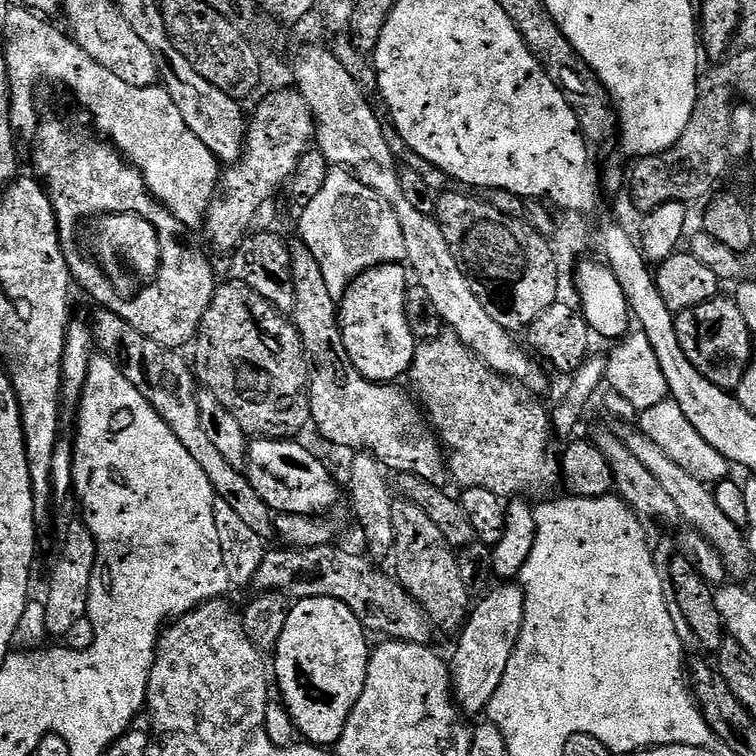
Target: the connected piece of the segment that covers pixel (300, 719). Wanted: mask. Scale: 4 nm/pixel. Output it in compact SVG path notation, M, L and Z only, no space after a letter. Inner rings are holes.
M306 597L297 599L287 609L285 629L276 642L276 668L274 664L274 684L280 687L279 699L289 712L295 724L295 731L305 736L312 746L335 745L342 730L362 694L362 686L368 673L370 643L364 633L366 624L354 610L337 598Z

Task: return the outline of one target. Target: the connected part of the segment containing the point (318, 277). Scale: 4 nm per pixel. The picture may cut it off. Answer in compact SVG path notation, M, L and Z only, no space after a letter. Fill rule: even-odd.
M303 242L291 245L292 250L292 293L296 296L294 309L294 323L304 339L304 351L308 353L310 361L310 399L312 401L311 423L332 444L340 448L363 450L371 452L373 456L387 467L396 468L398 472L409 472L431 484L442 486L448 480L448 466L444 459L441 441L433 426L426 419L421 405L411 396L407 396L402 389L396 388L392 382L377 382L368 380L350 362L350 354L344 345L344 335L340 329L340 313L338 301L332 297L330 290L326 290L326 278L322 278L322 266L318 266L318 258L310 254L310 250Z

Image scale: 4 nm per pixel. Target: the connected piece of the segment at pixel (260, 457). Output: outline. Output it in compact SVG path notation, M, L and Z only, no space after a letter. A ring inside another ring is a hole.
M290 438L261 441L262 448L249 447L247 454L246 477L258 495L269 505L273 513L316 516L328 514L336 504L340 492L328 473L328 468L311 452Z

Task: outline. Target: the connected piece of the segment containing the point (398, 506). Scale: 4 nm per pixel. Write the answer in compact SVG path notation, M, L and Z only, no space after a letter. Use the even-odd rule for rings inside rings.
M397 499L392 506L394 514L394 534L396 546L394 576L419 601L420 607L427 613L428 619L437 629L459 629L467 620L470 611L470 591L467 582L459 573L460 561L451 544L438 530L434 518L422 510L413 500ZM440 627L440 628L439 628Z

